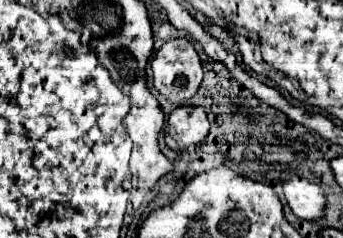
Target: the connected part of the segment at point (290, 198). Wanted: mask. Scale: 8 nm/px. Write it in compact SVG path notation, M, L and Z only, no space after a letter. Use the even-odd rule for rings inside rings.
M294 175L288 180L283 180L283 192L291 212L299 220L321 220L325 216L325 194L321 186L307 178Z

